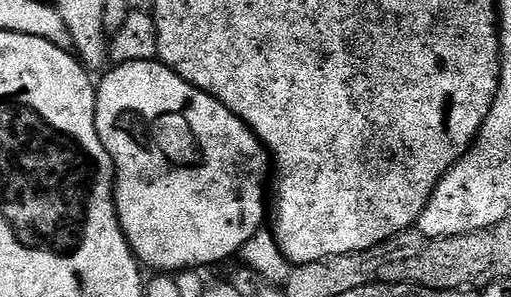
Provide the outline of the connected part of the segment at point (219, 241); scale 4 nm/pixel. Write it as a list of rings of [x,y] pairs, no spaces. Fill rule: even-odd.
[[[148,59],[119,63],[111,66],[102,77],[102,84],[99,82],[96,87],[94,120],[98,126],[100,141],[110,154],[110,162],[114,164],[116,176],[114,202],[118,222],[121,223],[122,232],[126,234],[126,239],[130,242],[131,251],[147,268],[149,268],[148,266],[155,267],[153,270],[158,273],[178,273],[174,271],[186,271],[189,267],[210,267],[213,263],[222,263],[225,259],[232,258],[233,255],[235,258],[248,241],[248,237],[263,230],[265,223],[262,222],[265,219],[267,222],[268,219],[268,191],[266,195],[268,155],[258,136],[247,127],[246,122],[239,115],[232,114],[215,95],[210,95],[208,92],[200,90],[199,87],[187,83],[171,67],[161,61]]]

